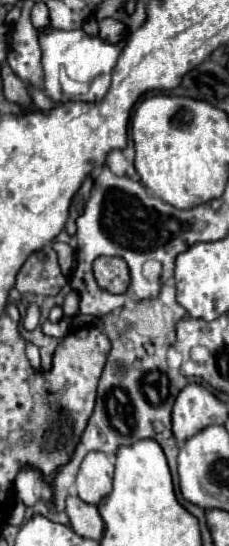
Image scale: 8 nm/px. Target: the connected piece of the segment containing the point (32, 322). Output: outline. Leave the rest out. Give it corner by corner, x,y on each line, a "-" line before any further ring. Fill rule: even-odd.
33,300
31,304
29,304
29,308
27,308
27,316
23,318
23,328
25,330
35,330
39,326
39,304
37,304
37,300

